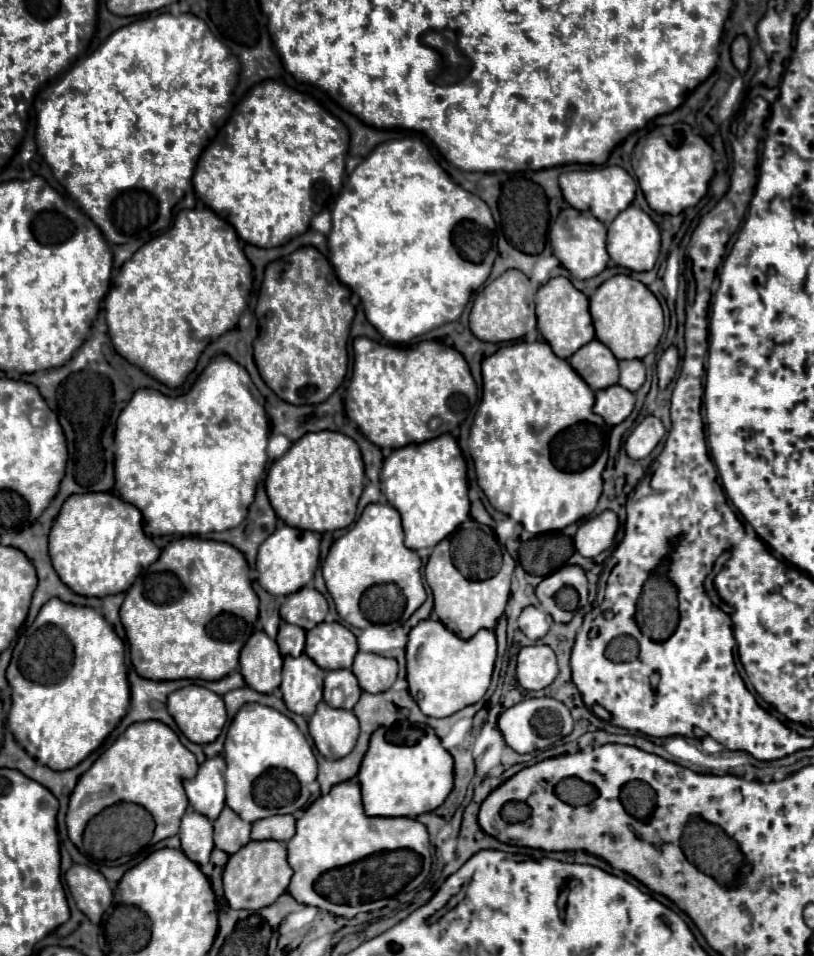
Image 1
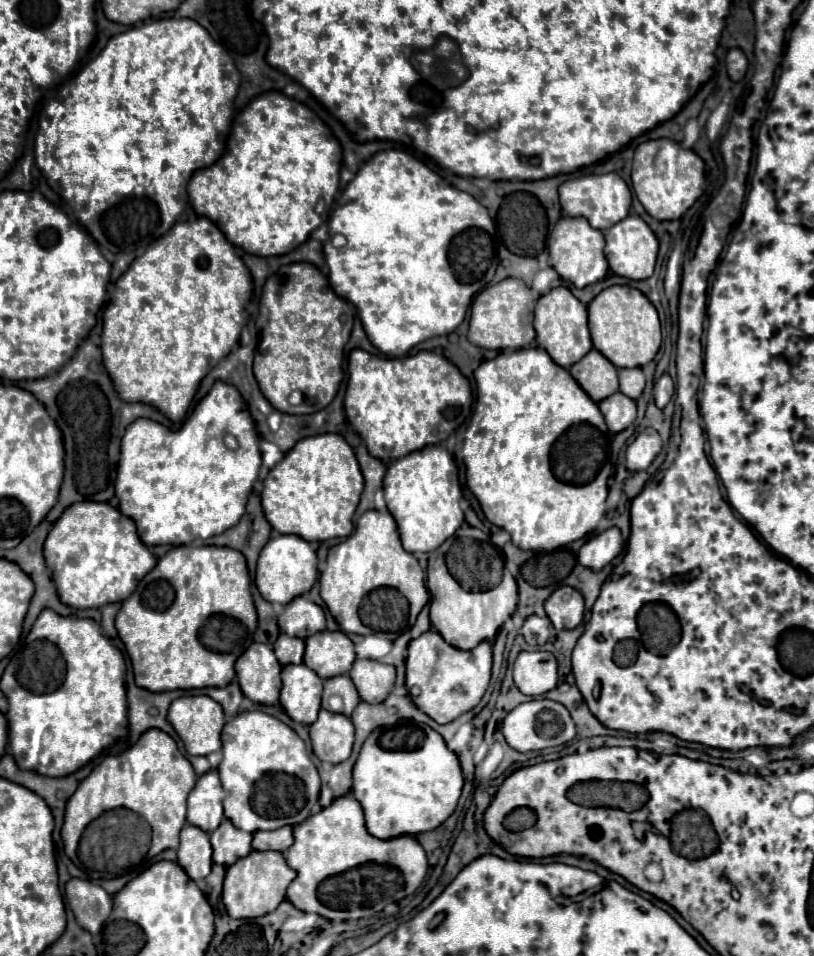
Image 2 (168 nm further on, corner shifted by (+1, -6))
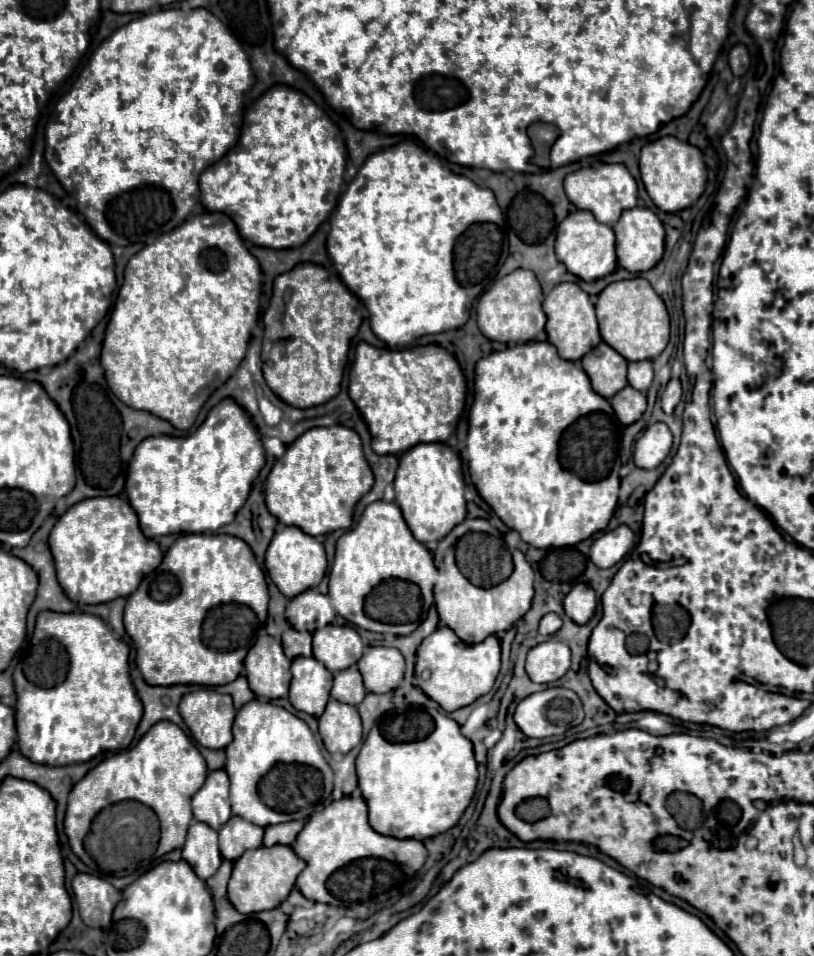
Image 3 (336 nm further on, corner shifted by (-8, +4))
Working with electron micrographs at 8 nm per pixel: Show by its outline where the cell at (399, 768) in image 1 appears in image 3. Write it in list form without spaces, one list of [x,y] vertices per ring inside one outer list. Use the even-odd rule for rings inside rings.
[[[429,710],[435,728],[421,742],[391,744],[373,726],[357,756],[357,778],[369,808],[369,824],[375,832],[393,838],[427,840],[451,830],[477,788],[477,762],[473,744],[459,732],[459,724],[439,710]]]

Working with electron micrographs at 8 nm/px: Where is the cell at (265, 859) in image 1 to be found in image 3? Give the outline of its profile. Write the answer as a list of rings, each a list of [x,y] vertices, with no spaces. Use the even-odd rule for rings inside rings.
[[[271,846],[271,848],[253,848],[247,850],[235,864],[233,864],[233,876],[227,886],[229,902],[241,912],[241,914],[253,914],[263,910],[277,908],[293,890],[297,876],[305,868],[305,862],[297,858],[291,846]]]

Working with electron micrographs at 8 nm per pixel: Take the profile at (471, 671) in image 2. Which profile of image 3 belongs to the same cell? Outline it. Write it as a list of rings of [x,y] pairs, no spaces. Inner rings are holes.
[[[439,626],[431,636],[427,636],[421,642],[417,650],[415,678],[417,678],[417,686],[431,700],[435,700],[443,710],[453,712],[463,706],[469,706],[479,696],[487,694],[495,684],[499,666],[501,666],[501,648],[497,636],[489,636],[481,644],[469,646],[461,642],[453,630],[449,630],[447,626]],[[423,670],[431,670],[431,676],[427,680],[421,678]]]

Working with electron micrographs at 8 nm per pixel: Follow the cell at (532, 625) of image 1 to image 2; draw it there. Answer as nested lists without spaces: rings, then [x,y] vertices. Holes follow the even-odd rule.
[[[528,616],[520,634],[524,636],[524,640],[530,644],[530,646],[542,646],[546,644],[548,636],[550,636],[550,630],[552,630],[552,624],[548,618],[540,618],[540,616]]]

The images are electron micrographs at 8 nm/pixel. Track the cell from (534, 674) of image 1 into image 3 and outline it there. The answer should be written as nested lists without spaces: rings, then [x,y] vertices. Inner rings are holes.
[[[547,640],[537,644],[527,654],[527,674],[537,684],[559,680],[571,666],[569,646],[561,640]]]

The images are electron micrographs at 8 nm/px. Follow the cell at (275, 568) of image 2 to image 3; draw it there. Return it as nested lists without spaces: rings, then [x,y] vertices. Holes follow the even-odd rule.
[[[279,526],[265,554],[265,568],[273,584],[289,598],[319,586],[327,572],[327,556],[323,544],[295,526]]]

